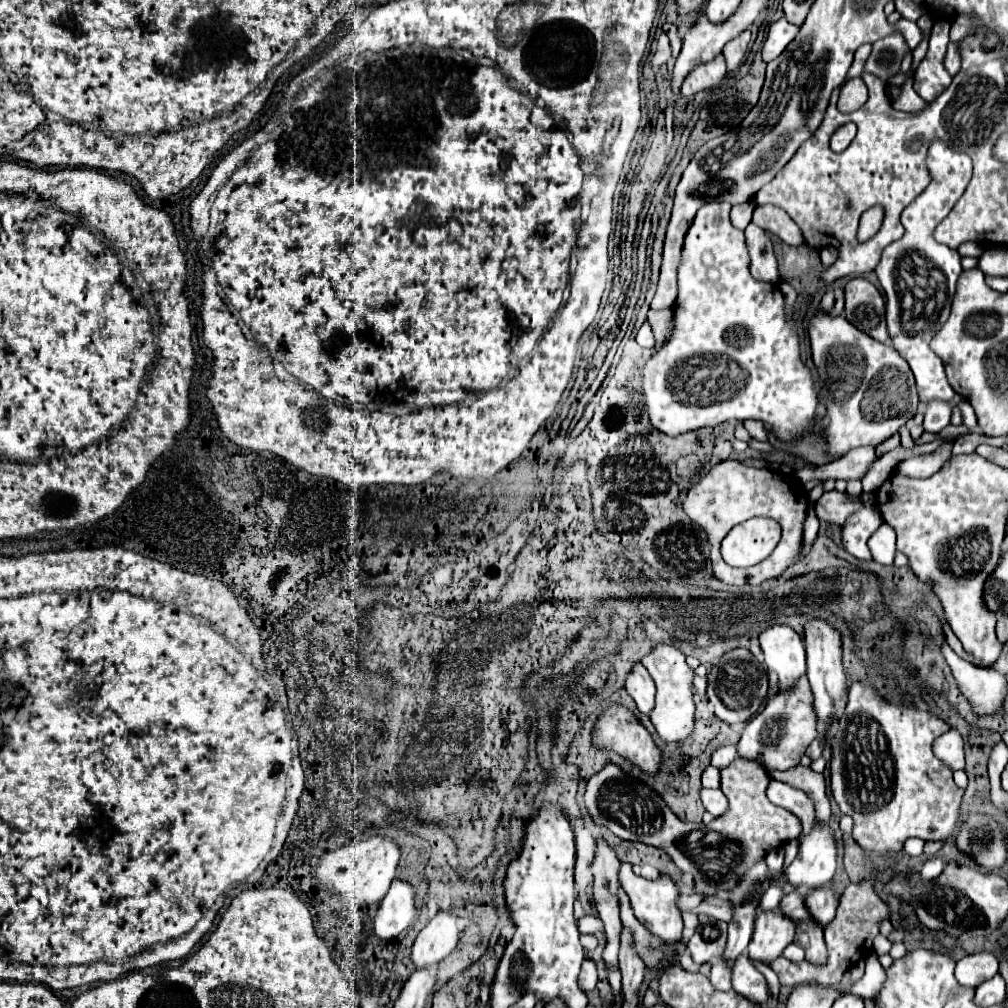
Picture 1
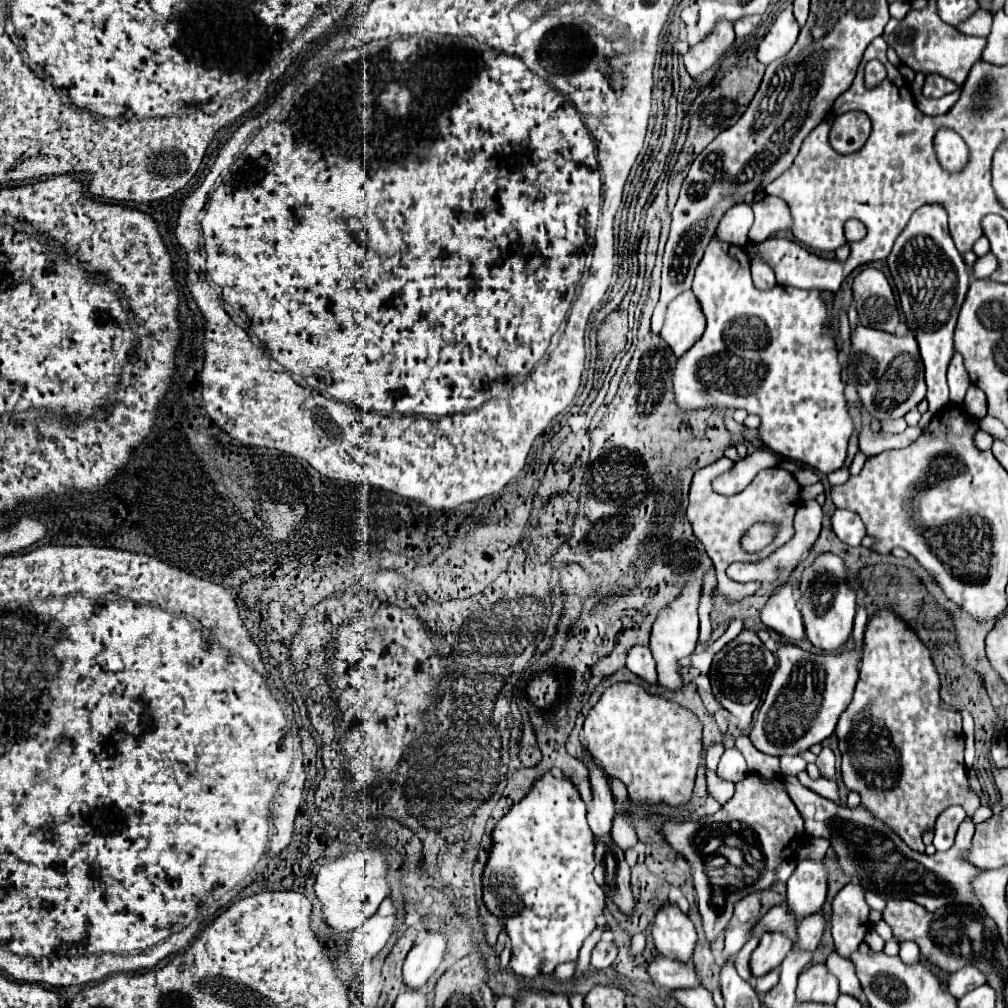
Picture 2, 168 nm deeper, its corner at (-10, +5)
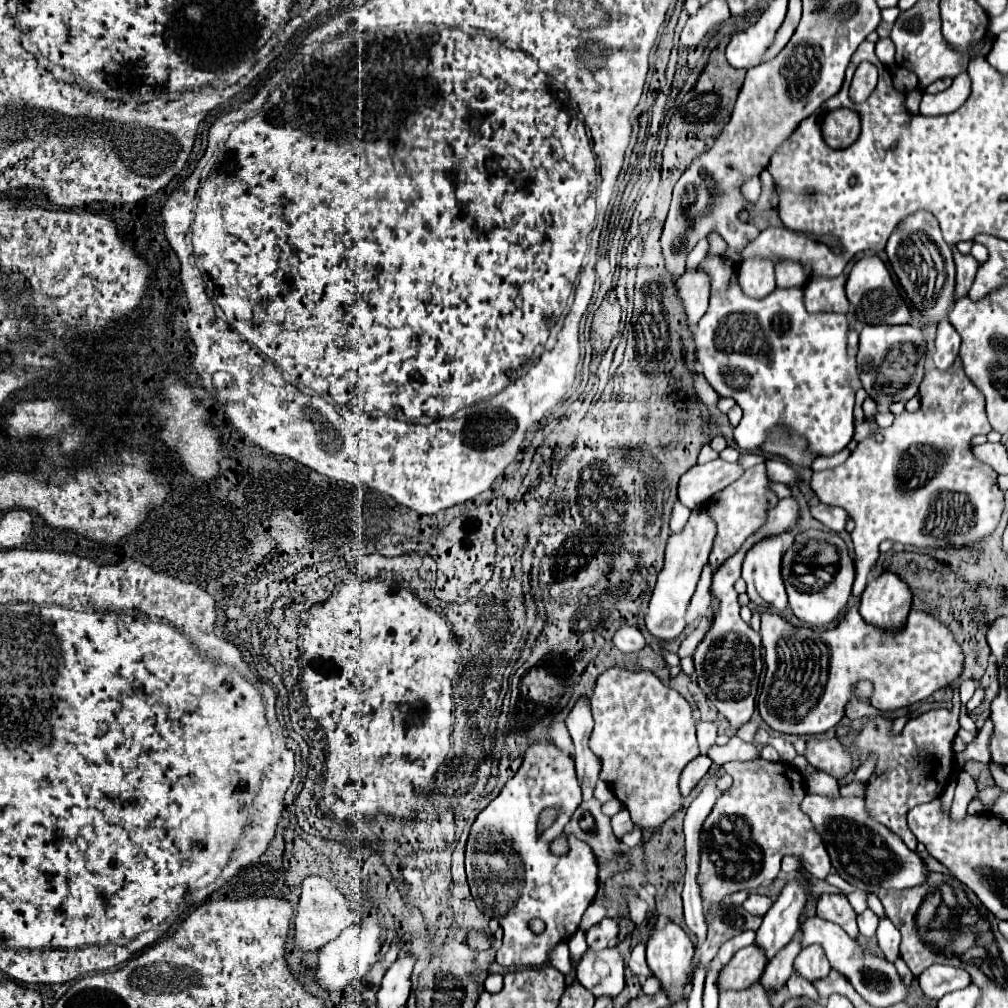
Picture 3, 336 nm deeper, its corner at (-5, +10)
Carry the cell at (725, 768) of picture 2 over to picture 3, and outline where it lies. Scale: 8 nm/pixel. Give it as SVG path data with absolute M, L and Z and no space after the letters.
M715 774L711 778L711 782L701 790L701 794L693 800L693 804L687 808L687 814L685 814L685 848L687 848L687 854L689 852L697 852L699 854L699 836L701 836L701 826L707 818L707 814L711 812L713 804L715 804L715 782L717 778L721 776Z

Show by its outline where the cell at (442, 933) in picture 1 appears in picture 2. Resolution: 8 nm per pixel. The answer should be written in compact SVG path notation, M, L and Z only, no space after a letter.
M428 931L422 937L422 941L418 941L410 949L406 957L406 963L402 969L406 987L412 987L412 989L422 987L442 963L446 955L446 947L448 947L448 935L444 931Z

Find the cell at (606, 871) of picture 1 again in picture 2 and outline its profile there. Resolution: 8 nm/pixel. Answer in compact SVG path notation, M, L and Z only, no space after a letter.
M598 765L590 767L590 781L592 781L592 795L594 795L594 809L588 811L588 825L594 833L594 839L600 841L602 835L610 833L616 811L614 811L614 799L612 799L606 773Z

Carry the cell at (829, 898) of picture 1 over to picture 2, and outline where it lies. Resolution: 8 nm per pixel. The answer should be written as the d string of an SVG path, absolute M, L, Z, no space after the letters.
M818 911L816 915L804 917L798 927L798 941L794 943L794 949L814 951L824 935L824 929L826 929L826 919L824 919L822 911Z

